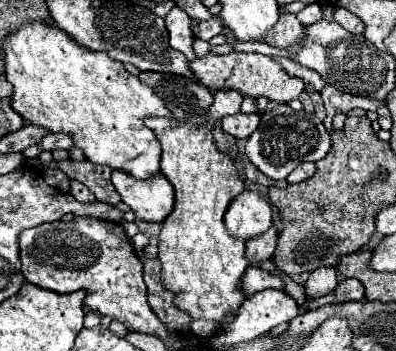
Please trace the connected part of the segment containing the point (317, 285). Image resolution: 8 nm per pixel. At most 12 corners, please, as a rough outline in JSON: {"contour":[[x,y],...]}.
{"contour":[[319,267],[303,287],[309,301],[333,293],[337,273],[333,267]]}

